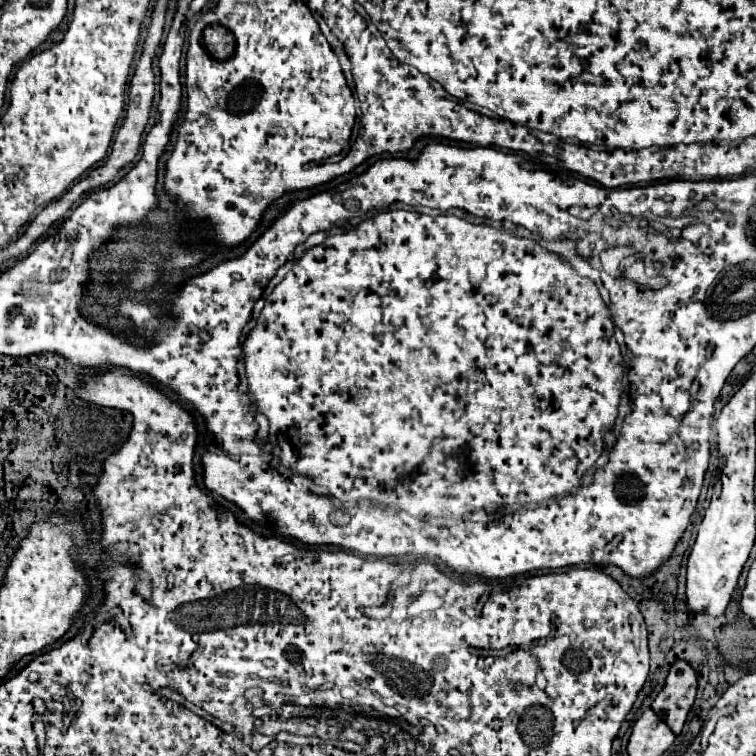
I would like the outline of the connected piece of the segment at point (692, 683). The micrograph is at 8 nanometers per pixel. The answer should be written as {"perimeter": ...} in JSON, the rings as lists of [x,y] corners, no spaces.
{"perimeter":[[[676,661],[668,673],[666,685],[652,703],[652,711],[666,721],[666,725],[680,735],[688,711],[696,697],[696,673],[686,661]]]}

